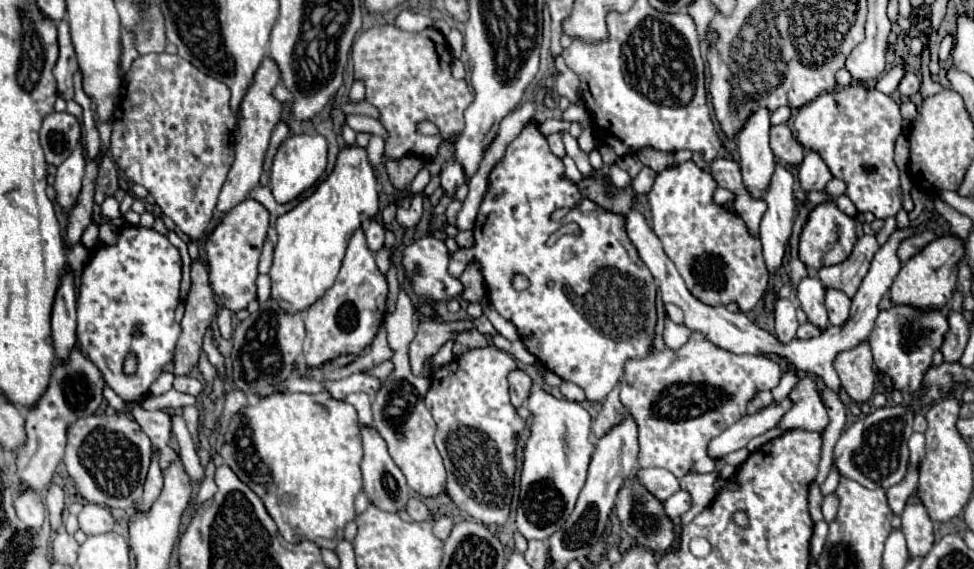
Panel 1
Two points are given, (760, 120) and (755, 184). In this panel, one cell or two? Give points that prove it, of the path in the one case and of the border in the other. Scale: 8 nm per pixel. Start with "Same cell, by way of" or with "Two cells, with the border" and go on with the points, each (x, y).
Same cell, by way of (756, 165)

